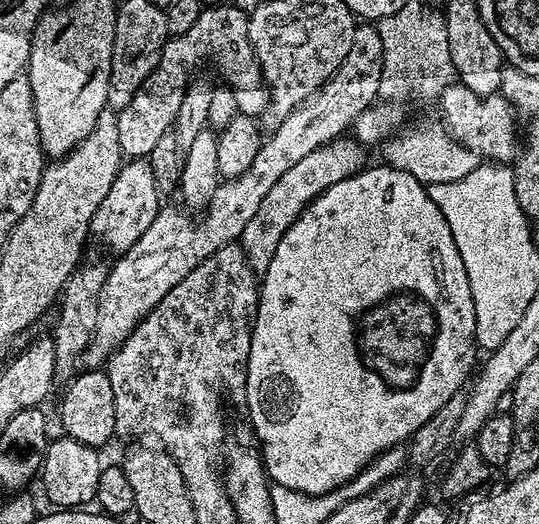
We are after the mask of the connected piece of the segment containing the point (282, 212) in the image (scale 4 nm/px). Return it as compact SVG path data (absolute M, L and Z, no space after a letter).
M341 136L333 142L327 142L325 146L314 148L310 156L302 156L298 164L293 164L282 176L278 176L270 192L266 192L266 196L263 197L262 204L258 204L258 212L254 212L254 216L246 224L238 239L240 245L244 247L244 255L248 257L253 271L263 272L268 269L288 229L319 194L365 169L369 161L367 153L369 154L369 151L364 143L357 142L355 137Z

